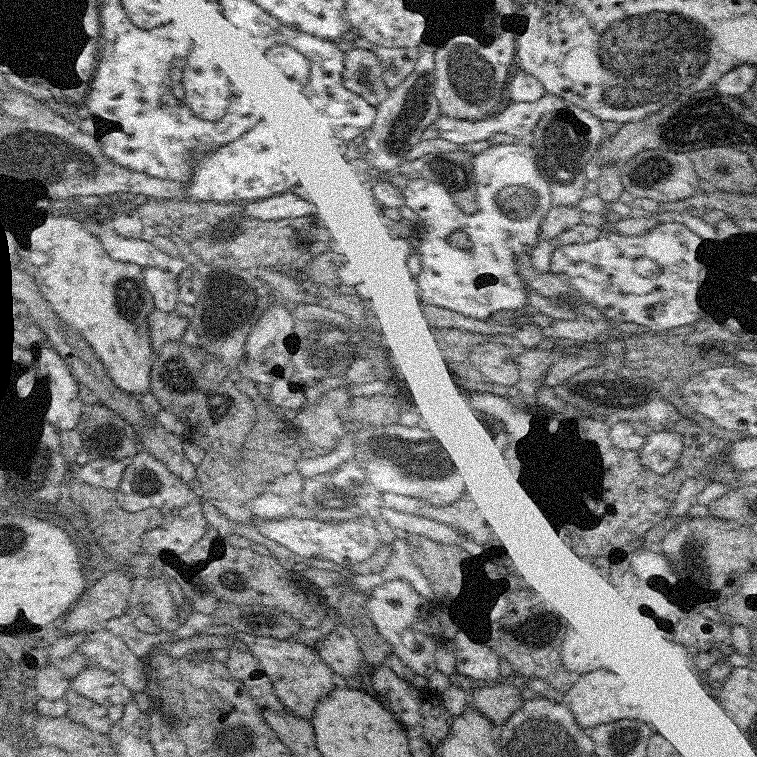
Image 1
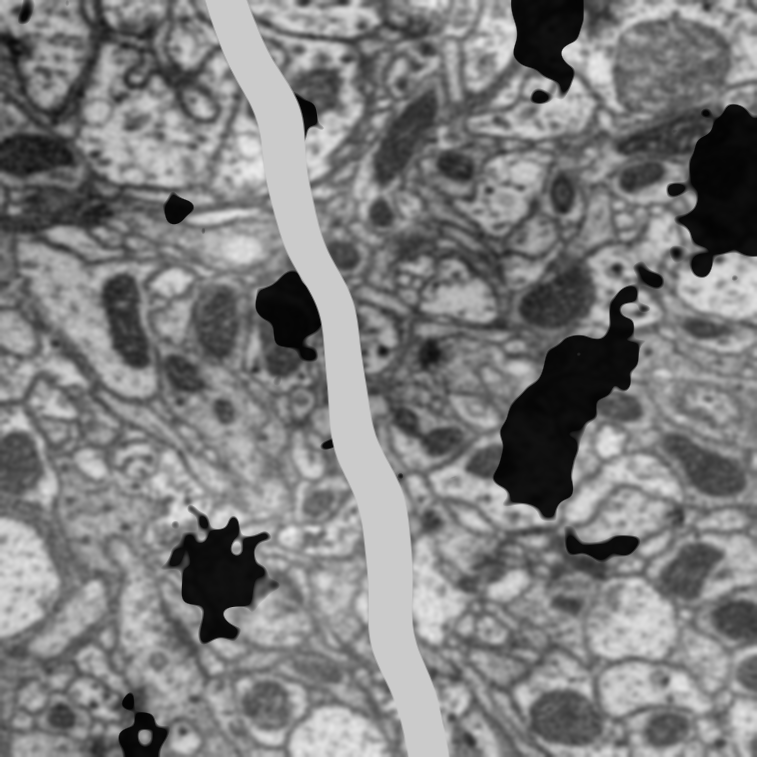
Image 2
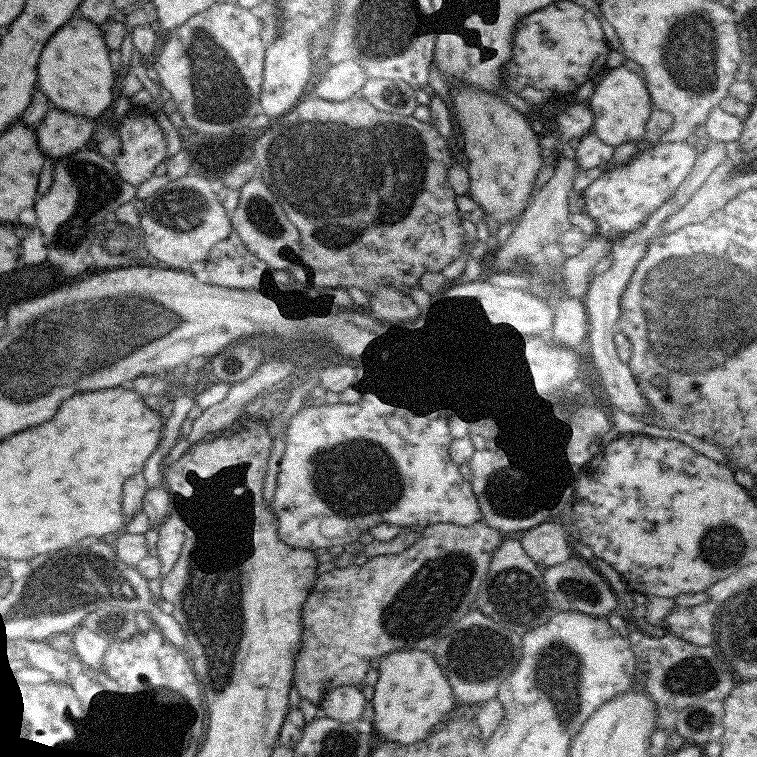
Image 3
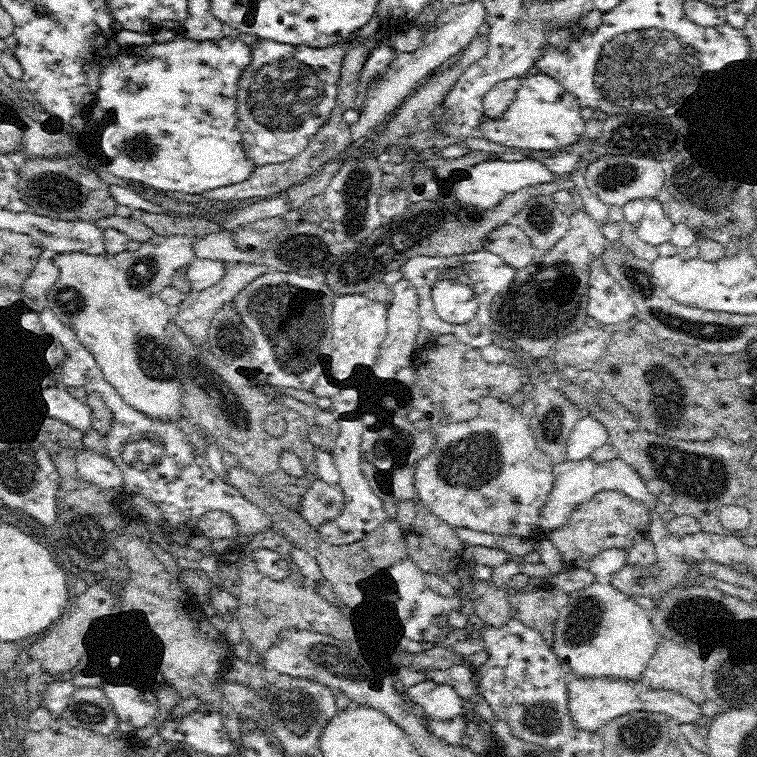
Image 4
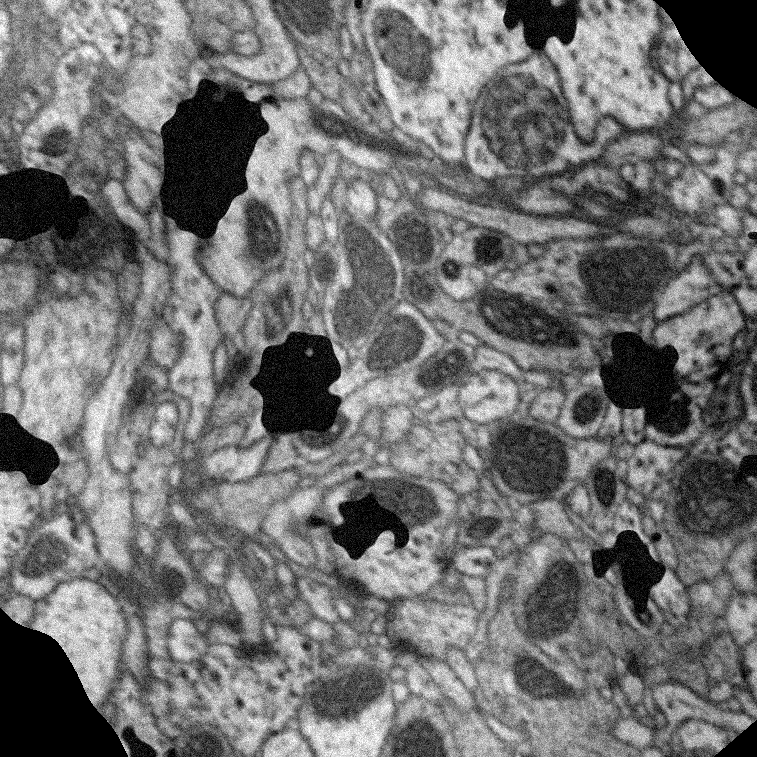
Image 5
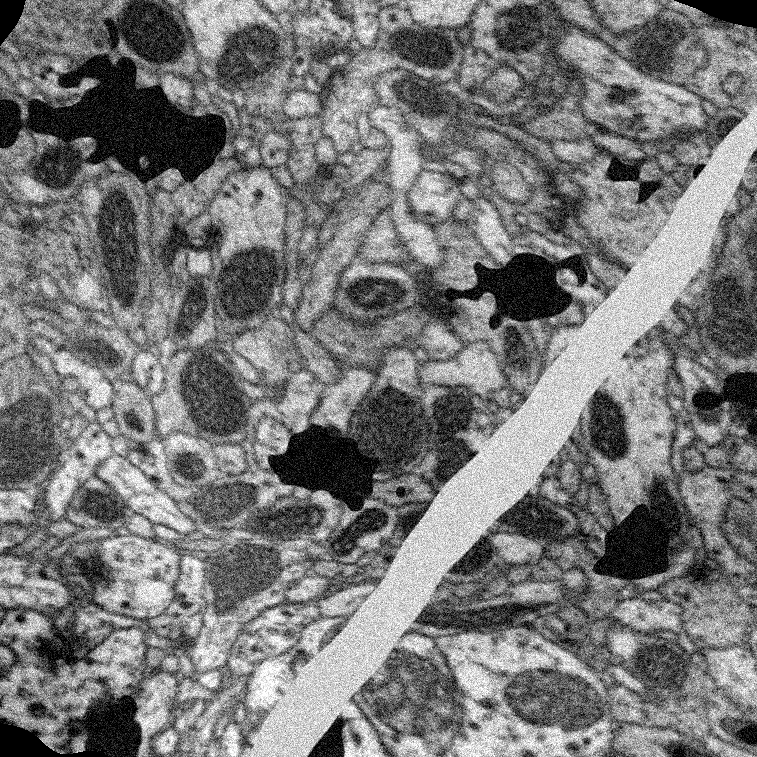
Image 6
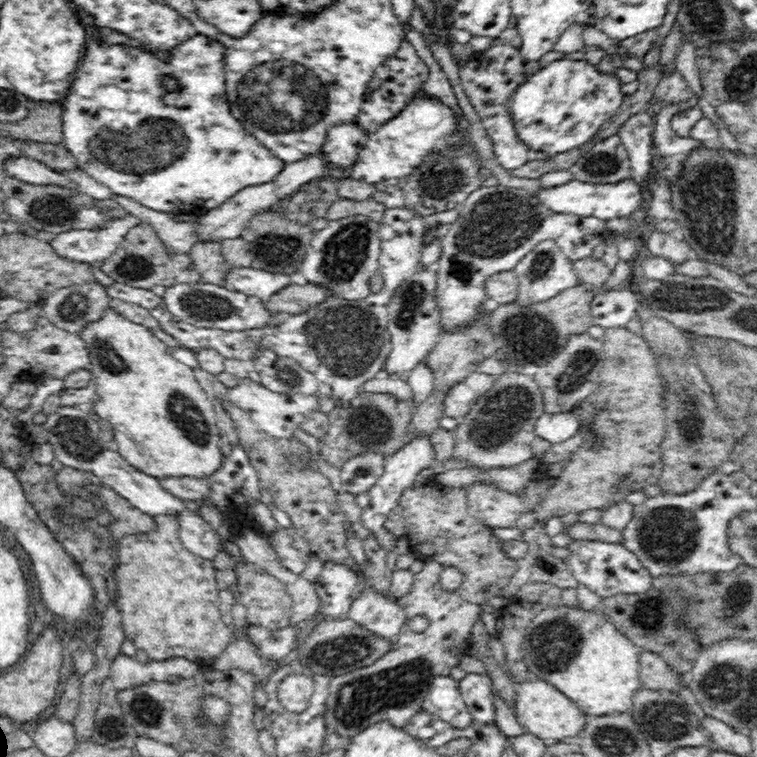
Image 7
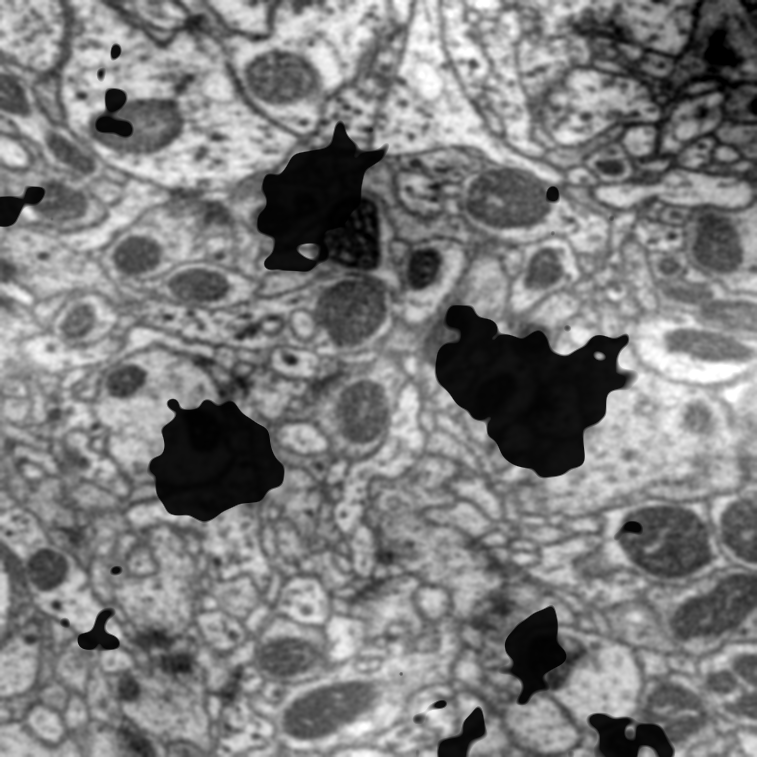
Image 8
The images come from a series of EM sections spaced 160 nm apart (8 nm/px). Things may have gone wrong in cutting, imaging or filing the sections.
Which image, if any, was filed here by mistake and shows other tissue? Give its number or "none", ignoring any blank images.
3

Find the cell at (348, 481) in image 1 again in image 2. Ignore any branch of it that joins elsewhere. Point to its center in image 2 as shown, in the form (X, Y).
(312, 501)

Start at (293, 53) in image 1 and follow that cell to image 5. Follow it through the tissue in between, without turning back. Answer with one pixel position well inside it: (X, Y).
(426, 37)

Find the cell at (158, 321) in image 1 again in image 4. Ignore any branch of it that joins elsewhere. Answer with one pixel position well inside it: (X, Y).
(196, 311)

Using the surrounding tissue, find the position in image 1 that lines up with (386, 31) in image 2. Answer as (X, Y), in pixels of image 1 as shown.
(380, 34)

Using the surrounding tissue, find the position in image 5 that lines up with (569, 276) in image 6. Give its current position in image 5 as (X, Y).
(181, 339)

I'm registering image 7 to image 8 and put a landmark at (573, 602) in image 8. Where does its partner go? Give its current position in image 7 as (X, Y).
(574, 596)

